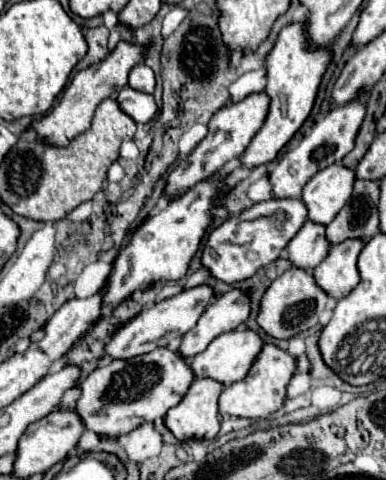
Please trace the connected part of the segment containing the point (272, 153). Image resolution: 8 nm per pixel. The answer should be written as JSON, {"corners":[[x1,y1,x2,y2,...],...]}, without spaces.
{"corners":[[302,22,288,24,282,28,282,32,278,34,274,42,274,48,268,52,266,62,264,62,266,66,264,92,270,98,268,114,266,114,264,124,260,126,260,130,256,132,256,136,252,138,252,142,242,154,242,166,252,170,256,166,272,162,282,150,282,146,298,132,298,128,308,118,314,106,314,98,318,94,318,86,320,86,320,80,324,76,324,70,330,58,332,54,328,52,328,48,318,50,318,54,306,54,306,50,302,50]]}

